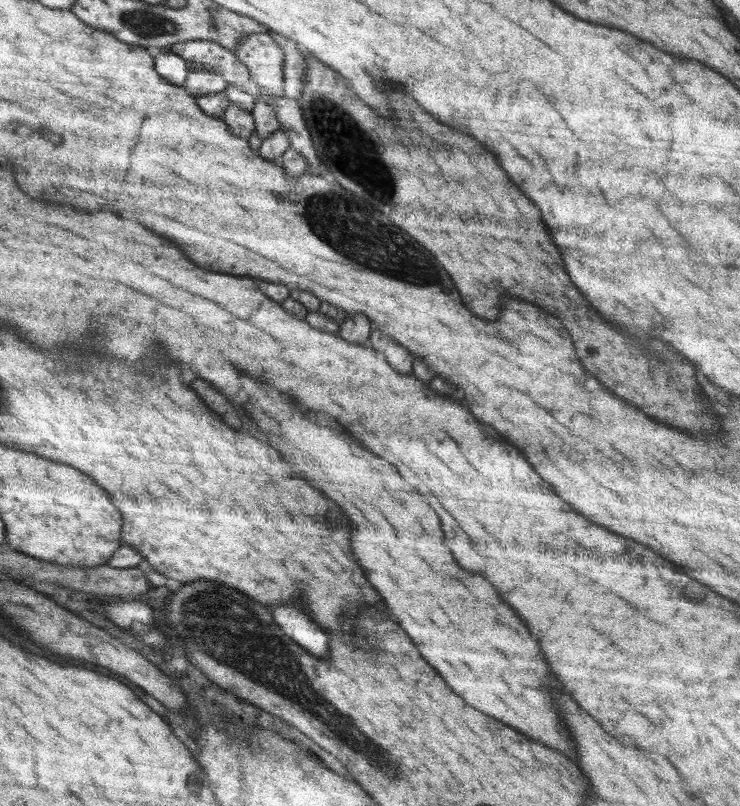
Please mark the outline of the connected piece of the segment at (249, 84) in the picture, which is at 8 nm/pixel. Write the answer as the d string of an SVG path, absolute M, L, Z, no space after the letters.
M191 40L177 42L166 47L190 63L189 71L196 69L210 69L224 77L229 86L236 86L250 93L254 100L260 99L260 86L250 78L250 72L242 64L235 53L214 41Z

